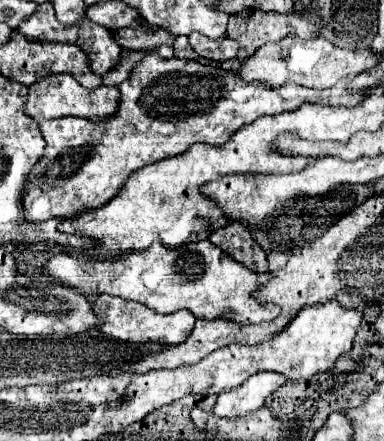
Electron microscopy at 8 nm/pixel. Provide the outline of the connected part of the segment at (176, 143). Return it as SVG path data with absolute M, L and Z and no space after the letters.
M145 52L145 60L133 68L129 80L119 86L121 104L113 118L103 122L91 122L85 118L61 118L61 120L43 120L39 124L41 134L47 142L41 160L31 168L21 194L25 208L25 220L41 222L49 218L71 218L85 210L103 206L115 196L125 180L145 164L153 164L165 158L179 156L187 152L193 144L205 142L213 146L225 144L241 126L255 122L261 116L281 114L299 108L305 102L323 104L323 106L353 106L361 102L361 94L347 92L345 80L327 90L301 88L297 84L285 84L285 88L265 88L263 84L251 84L235 76L233 72L199 64L195 60L169 58L161 60L155 52Z

